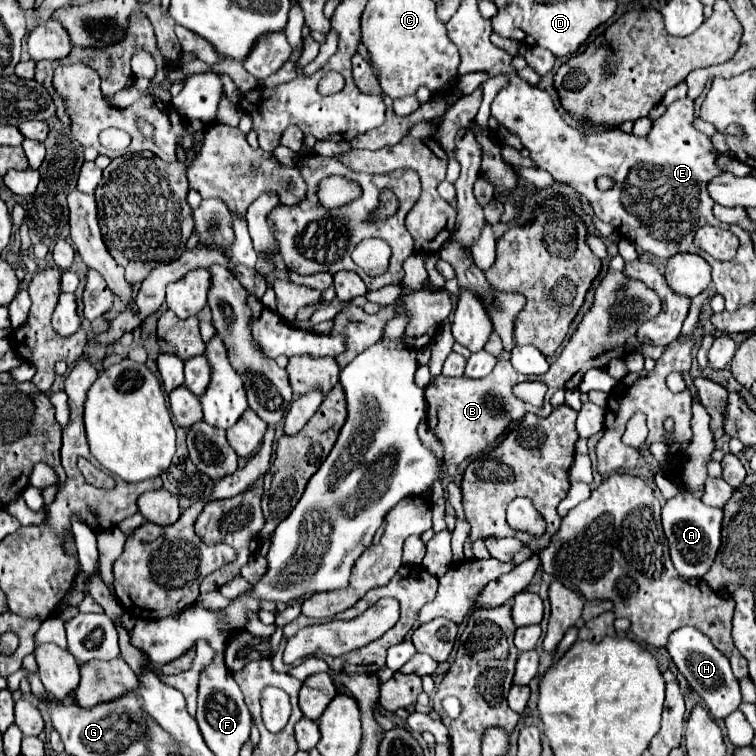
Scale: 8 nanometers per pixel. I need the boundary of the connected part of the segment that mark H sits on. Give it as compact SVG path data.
M683 626L669 634L665 648L667 648L669 656L673 658L677 670L689 682L689 688L701 696L705 710L711 714L711 718L725 720L731 712L735 712L739 708L739 704L741 704L739 682L735 680L735 676L731 672L729 660L723 652L719 652L713 646L713 642L707 636L703 636L703 632L699 632L697 628L691 628L691 626Z

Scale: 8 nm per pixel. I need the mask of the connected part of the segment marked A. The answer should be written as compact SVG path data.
M681 492L669 498L663 506L663 530L669 542L669 552L675 570L681 578L701 578L713 564L717 550L721 546L721 528L723 528L723 508L707 506L691 492Z

